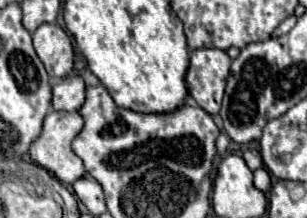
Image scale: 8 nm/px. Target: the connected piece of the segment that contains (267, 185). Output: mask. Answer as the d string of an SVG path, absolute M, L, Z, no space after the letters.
M260 168L258 170L256 170L254 173L254 186L263 191L264 193L269 192L270 188L271 188L271 175L270 173L263 168Z

